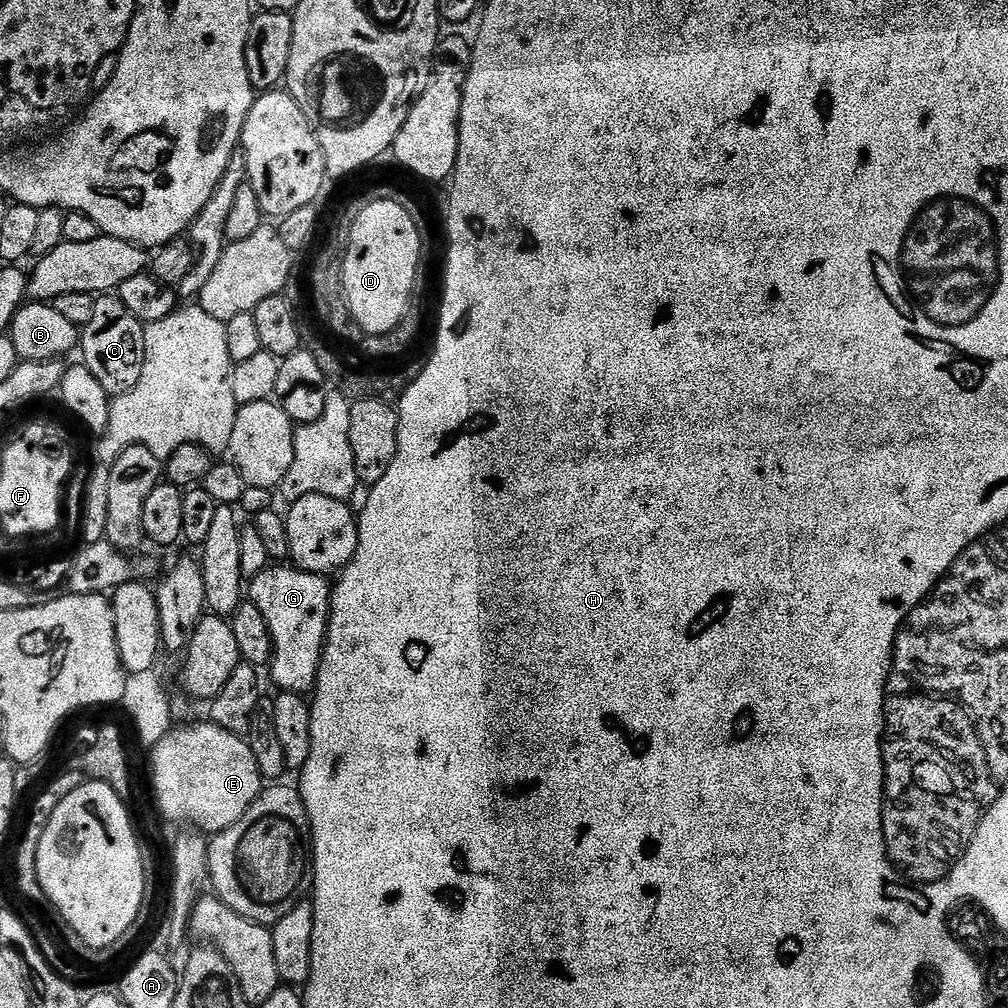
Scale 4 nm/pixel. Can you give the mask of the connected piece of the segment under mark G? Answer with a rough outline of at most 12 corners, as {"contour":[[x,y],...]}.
{"contour":[[263,568],[251,603],[272,635],[280,692],[316,687],[333,585]]}

